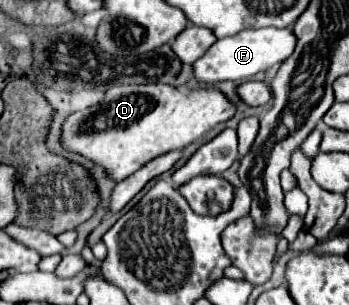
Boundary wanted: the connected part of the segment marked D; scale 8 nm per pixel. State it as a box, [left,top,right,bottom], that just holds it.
[61,84,235,182]

